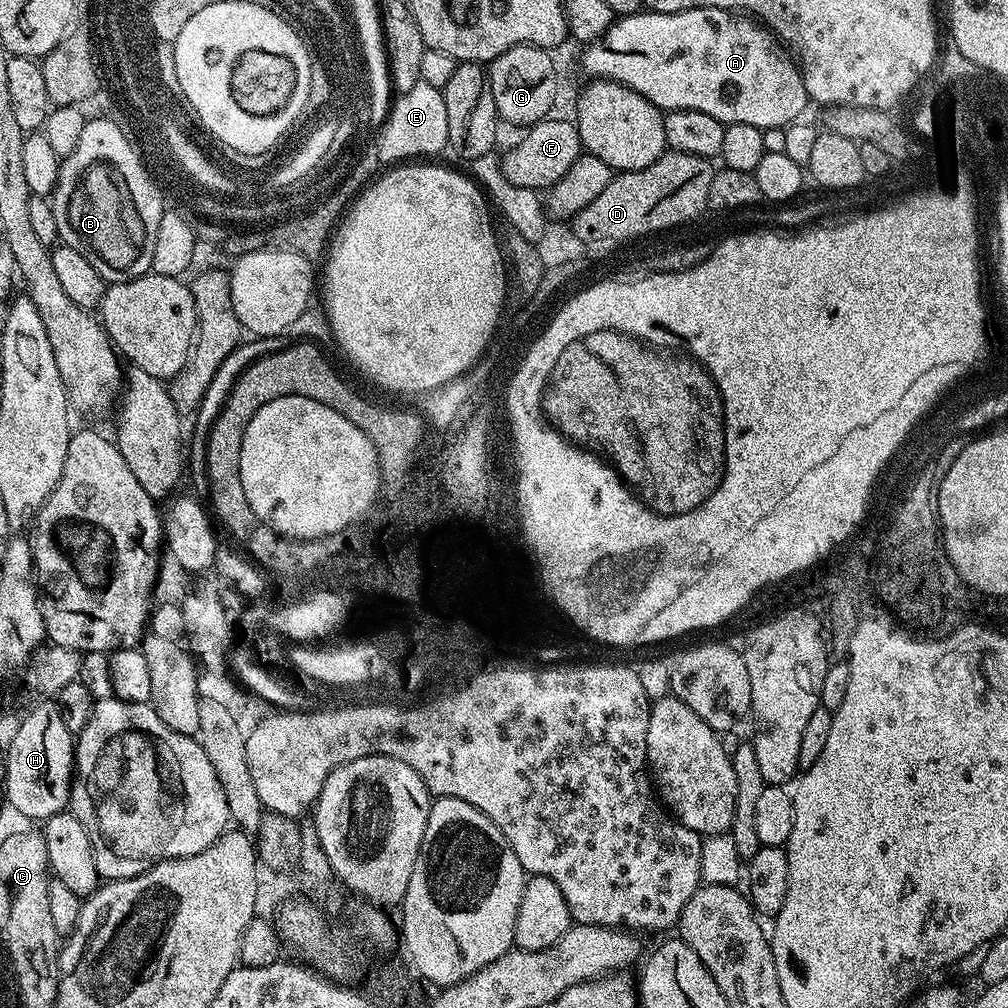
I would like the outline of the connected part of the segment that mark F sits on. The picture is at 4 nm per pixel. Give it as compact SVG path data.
M547 117L531 125L520 144L512 147L501 157L505 177L516 187L528 188L540 192L551 189L568 172L570 166L583 153L581 136L573 121Z

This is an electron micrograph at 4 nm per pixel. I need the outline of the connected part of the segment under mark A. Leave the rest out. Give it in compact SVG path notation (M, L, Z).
M691 8L681 12L654 12L651 10L641 10L632 16L619 17L606 30L606 34L593 44L587 45L583 49L584 57L580 64L584 67L584 72L588 78L597 80L613 80L619 84L625 84L630 90L642 94L661 110L673 112L674 110L702 110L702 114L710 114L710 118L718 118L725 126L746 122L746 126L758 126L759 128L784 128L785 126L799 121L804 112L804 107L809 107L808 91L804 85L804 79L800 69L787 48L780 43L779 39L765 25L741 14L735 10L727 8Z

